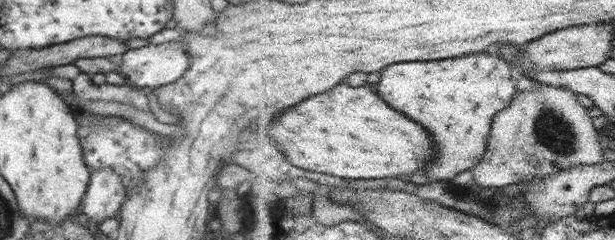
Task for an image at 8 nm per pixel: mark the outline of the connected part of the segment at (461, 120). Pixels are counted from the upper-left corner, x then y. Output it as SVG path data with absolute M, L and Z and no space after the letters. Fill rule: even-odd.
M496 51L433 61L394 63L384 72L378 91L399 111L419 119L439 141L439 161L427 171L434 181L445 181L471 170L484 160L496 115L516 98L514 65Z

